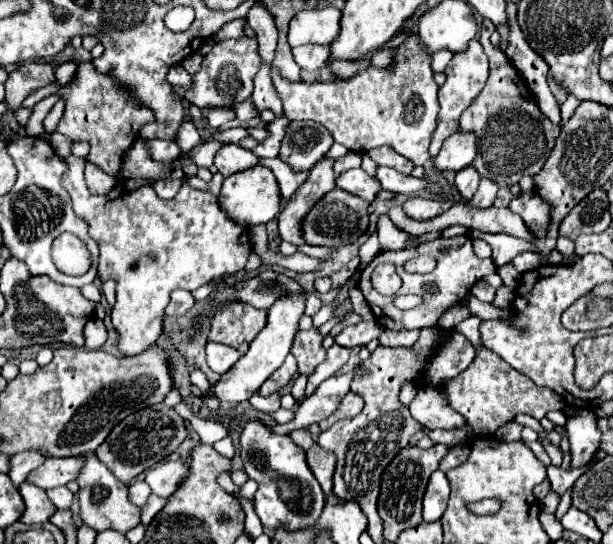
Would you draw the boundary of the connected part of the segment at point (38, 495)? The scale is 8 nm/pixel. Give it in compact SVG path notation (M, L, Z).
M23 483L19 487L19 493L25 501L25 513L19 517L21 523L27 525L41 525L51 519L51 515L57 511L57 507L49 501L47 493L43 489L37 489L33 483Z

